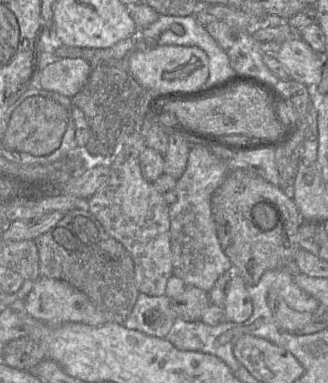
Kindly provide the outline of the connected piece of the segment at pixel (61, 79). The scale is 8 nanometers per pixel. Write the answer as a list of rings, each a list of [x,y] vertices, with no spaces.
[[[82,58],[50,61],[40,73],[42,89],[68,98],[74,97],[86,84],[91,65]]]

